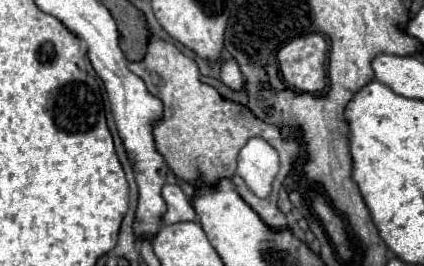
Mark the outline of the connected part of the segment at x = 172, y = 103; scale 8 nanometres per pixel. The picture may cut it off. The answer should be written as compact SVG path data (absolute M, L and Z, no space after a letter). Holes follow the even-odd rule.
M151 37L145 59L139 63L129 63L129 69L135 75L139 75L145 81L147 89L165 103L165 117L159 121L159 125L155 125L153 133L155 133L157 149L165 157L169 169L179 179L191 183L195 189L213 187L223 177L231 179L241 199L263 219L263 223L267 223L267 227L271 227L273 231L285 231L287 221L283 213L277 209L277 193L279 193L283 179L291 173L301 153L301 143L297 135L291 135L289 141L285 141L275 125L263 123L253 113L249 113L246 106L223 99L215 87L201 83L199 79L201 75L199 75L199 67L195 59L181 53L173 43ZM255 135L261 135L263 139L267 139L281 155L281 169L277 175L277 183L267 199L255 197L243 181L239 187L239 175L235 175L237 153L243 147L243 139L249 139Z

